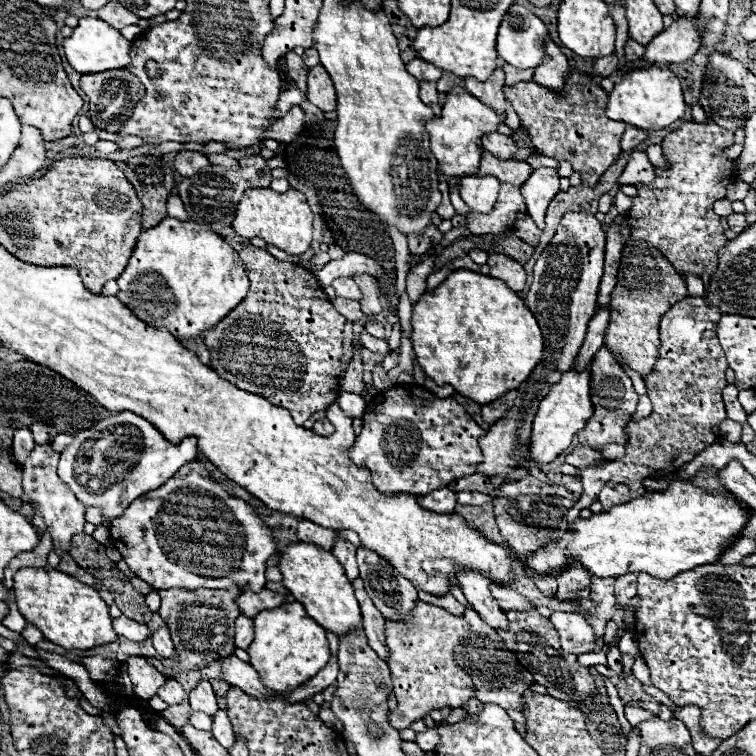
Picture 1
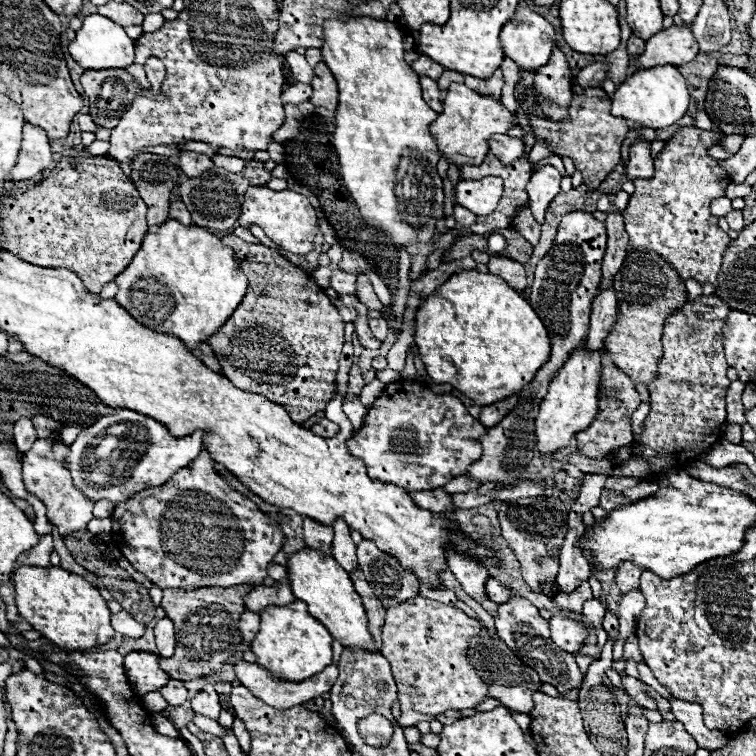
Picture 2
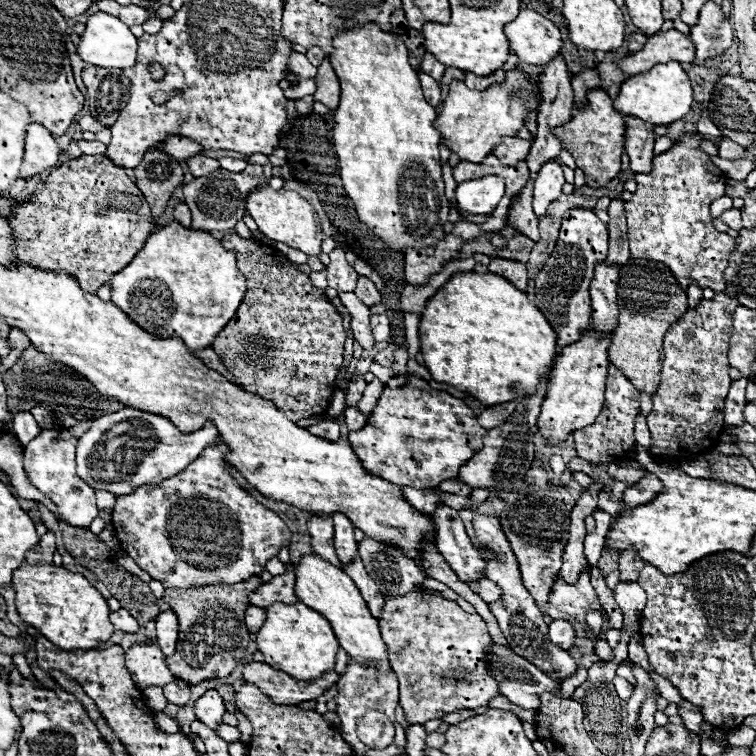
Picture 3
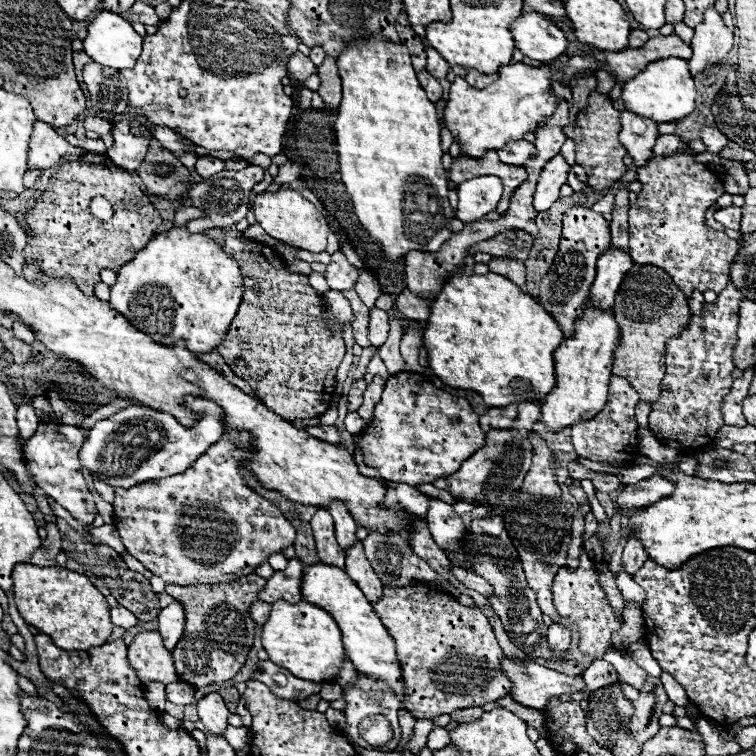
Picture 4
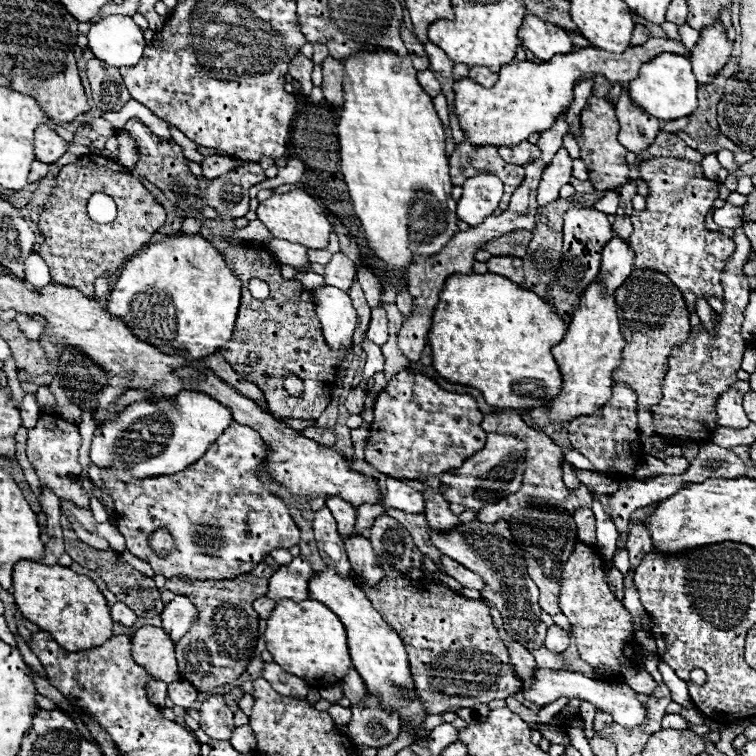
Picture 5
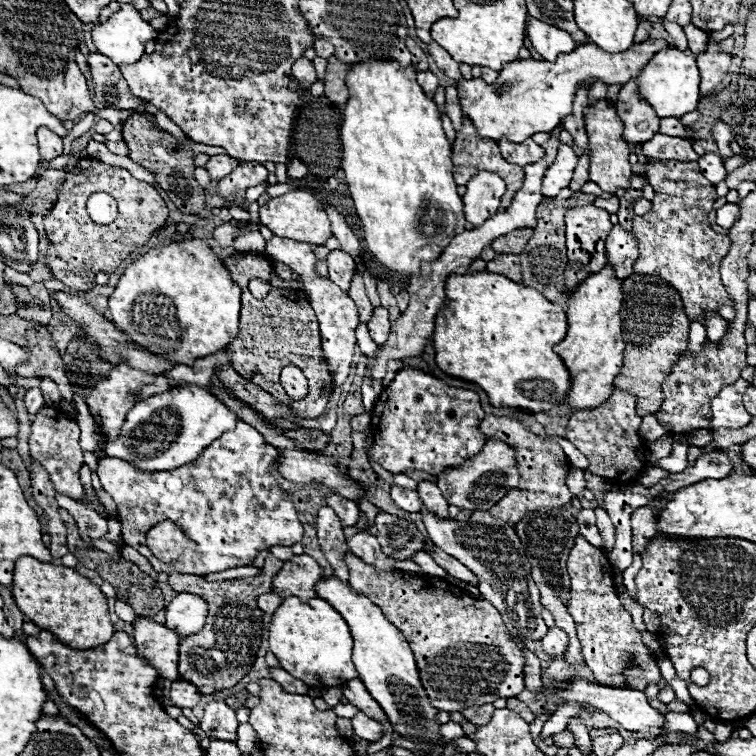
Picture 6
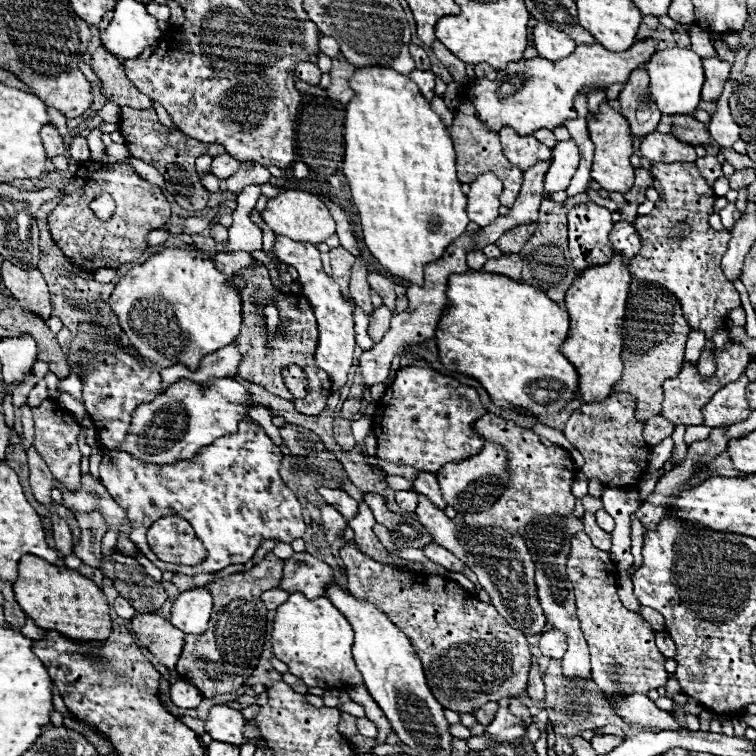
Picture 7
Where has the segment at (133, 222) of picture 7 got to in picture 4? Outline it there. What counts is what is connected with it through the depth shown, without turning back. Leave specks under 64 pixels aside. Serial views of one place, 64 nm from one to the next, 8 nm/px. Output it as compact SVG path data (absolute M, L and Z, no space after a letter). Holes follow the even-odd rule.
M84 154L76 162L62 164L52 174L42 194L42 202L36 202L36 208L26 210L26 222L30 234L30 242L24 250L26 260L38 260L48 276L72 280L84 294L92 296L94 284L100 280L100 272L104 268L118 272L128 260L132 260L148 244L148 240L154 238L158 226L162 224L162 216L134 182L128 170L120 170L118 166L114 166L114 162L108 162L104 154ZM94 196L104 196L114 202L114 218L110 222L100 222L90 214L90 200Z

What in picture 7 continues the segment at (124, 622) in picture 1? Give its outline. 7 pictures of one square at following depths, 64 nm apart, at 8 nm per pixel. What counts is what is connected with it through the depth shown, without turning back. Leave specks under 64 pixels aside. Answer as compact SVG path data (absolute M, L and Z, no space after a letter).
M118 596L116 600L114 600L114 610L116 610L116 614L120 616L120 618L126 618L126 620L130 620L132 616L134 616L134 608L128 604L128 600L124 600L122 596Z

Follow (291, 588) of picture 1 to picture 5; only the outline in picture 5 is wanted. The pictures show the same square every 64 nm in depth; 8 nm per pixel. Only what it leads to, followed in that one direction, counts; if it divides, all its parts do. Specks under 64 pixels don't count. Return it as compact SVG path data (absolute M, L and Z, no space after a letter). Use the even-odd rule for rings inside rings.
M326 568L318 574L314 574L308 588L310 588L312 600L324 602L338 618L342 618L342 624L348 632L348 648L350 648L352 664L358 670L358 674L362 676L366 688L372 694L376 694L380 698L380 702L384 702L384 706L396 708L402 726L414 724L412 726L414 734L416 734L414 742L420 744L422 748L428 748L428 732L422 728L422 722L426 720L428 712L424 710L424 706L414 690L416 686L412 680L408 654L406 654L406 648L404 648L400 636L396 634L396 630L392 630L384 622L380 612L372 608L372 602L350 578L342 578L332 568ZM424 734L426 734L426 738L422 738Z

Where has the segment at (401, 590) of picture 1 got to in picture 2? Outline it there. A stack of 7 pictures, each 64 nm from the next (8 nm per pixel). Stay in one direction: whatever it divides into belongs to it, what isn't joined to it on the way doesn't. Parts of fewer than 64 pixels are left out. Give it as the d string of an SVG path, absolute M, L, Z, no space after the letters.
M362 540L358 544L358 564L364 570L368 582L376 588L374 594L380 600L396 600L396 602L382 602L384 606L398 604L410 600L418 594L420 580L410 570L402 568L402 564L376 548L374 542Z

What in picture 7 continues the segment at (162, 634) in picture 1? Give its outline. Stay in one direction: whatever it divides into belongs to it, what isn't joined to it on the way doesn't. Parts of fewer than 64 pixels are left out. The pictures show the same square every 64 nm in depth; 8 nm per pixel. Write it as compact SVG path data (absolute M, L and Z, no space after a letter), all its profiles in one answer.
M200 586L182 592L172 606L170 622L184 634L202 634L212 614L212 594Z

